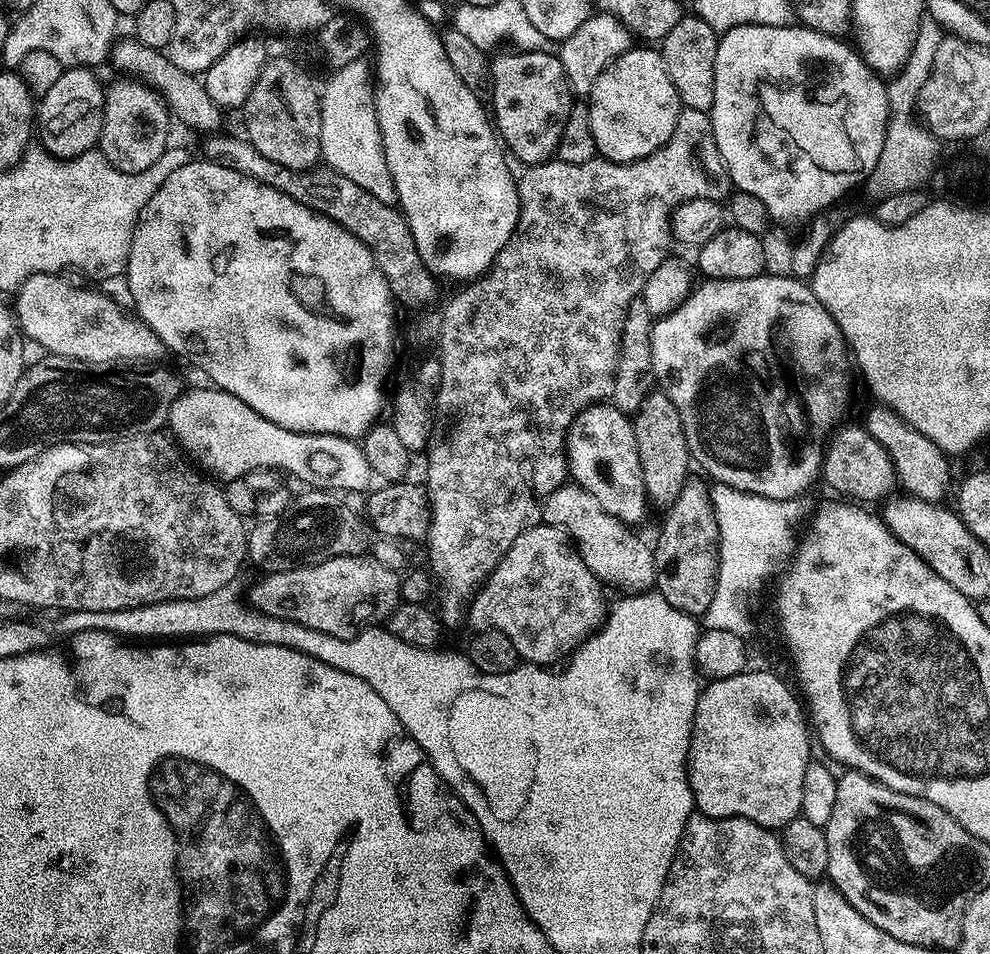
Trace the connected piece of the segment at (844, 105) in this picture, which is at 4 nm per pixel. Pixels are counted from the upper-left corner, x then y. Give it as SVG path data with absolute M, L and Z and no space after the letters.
M743 24L731 28L719 37L714 58L714 106L711 110L714 126L714 142L718 142L718 154L722 154L722 162L726 166L728 176L739 191L754 194L770 210L773 221L806 220L819 217L823 208L840 200L855 184L860 184L871 177L878 166L879 155L882 154L883 140L887 134L888 104L885 81L871 66L864 61L863 55L855 47L843 44L843 39L827 36L803 26L766 26L765 24Z

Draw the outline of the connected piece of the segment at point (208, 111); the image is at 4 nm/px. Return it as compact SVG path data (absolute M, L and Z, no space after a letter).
M130 44L130 72L129 75L138 80L143 80L145 84L151 84L157 92L164 98L169 113L180 124L185 124L188 128L193 128L196 132L210 132L216 134L221 131L220 123L223 122L225 113L206 94L206 86L199 75L178 70L174 62L170 62L167 55L161 49L151 48L145 44Z

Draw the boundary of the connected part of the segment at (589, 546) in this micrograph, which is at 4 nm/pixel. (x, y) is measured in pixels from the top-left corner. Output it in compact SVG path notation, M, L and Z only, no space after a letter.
M565 482L562 487L548 496L544 502L543 523L552 524L555 528L562 528L569 536L572 537L572 543L576 546L582 562L586 562L589 570L600 579L605 585L613 584L616 588L621 588L624 594L639 594L655 589L656 587L656 563L654 562L654 551L640 536L635 536L633 529L629 525L624 524L618 518L614 518L602 506L602 502L598 502L598 498L594 498L594 494L590 494L586 489L580 487L575 482Z

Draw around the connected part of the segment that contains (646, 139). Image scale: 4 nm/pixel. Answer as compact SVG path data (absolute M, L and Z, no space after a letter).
M633 46L622 53L613 64L607 64L598 74L591 92L586 97L590 114L590 130L594 130L594 142L597 153L603 159L615 164L629 164L654 154L674 134L674 126L678 122L681 110L678 90L674 90L674 82L670 82L670 74L666 74L664 59L652 46Z

